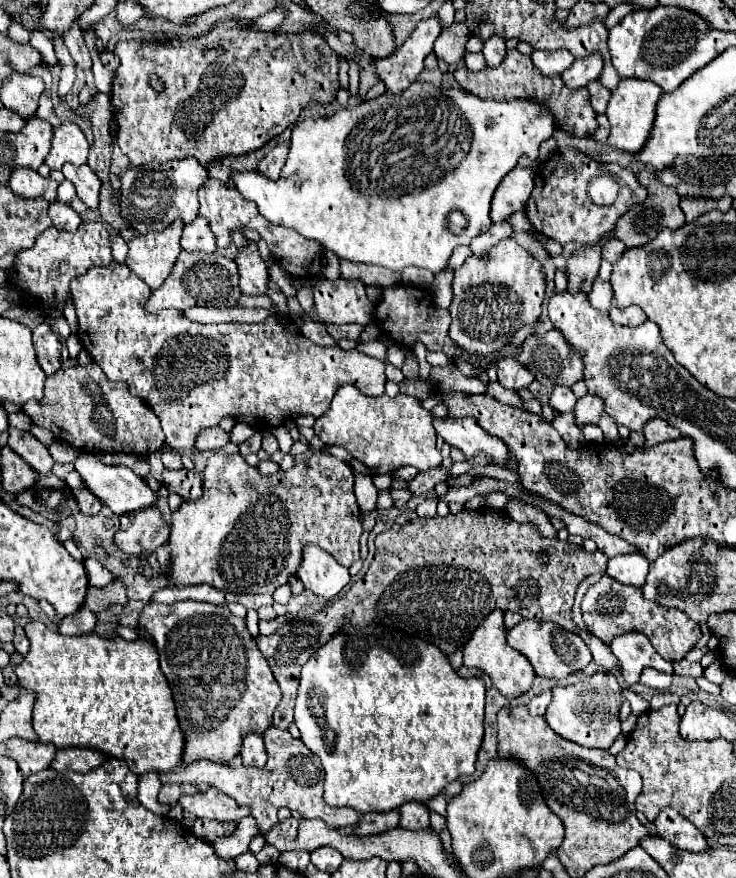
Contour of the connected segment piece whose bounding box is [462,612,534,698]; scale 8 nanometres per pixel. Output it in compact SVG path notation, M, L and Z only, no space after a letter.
M492 612L490 616L486 616L486 620L474 630L474 636L462 648L462 652L464 652L464 666L482 668L486 674L490 674L494 686L508 698L514 698L532 686L532 678L534 678L532 664L526 660L526 656L510 648L506 642L504 612Z

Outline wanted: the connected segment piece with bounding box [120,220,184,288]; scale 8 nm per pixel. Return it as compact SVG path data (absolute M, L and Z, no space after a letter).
M174 220L166 230L148 232L146 236L134 232L134 228L120 232L130 248L126 266L150 288L162 286L166 276L170 276L176 264L176 258L182 250L180 246L182 228L184 228L184 222Z

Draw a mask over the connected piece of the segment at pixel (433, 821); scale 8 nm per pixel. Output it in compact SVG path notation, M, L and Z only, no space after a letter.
M430 812L430 828L434 830L434 832L438 832L438 836L442 838L442 844L444 844L444 848L446 848L446 852L450 854L452 852L452 848L450 848L450 832L448 832L448 828L446 828L446 820L444 820L444 816L440 816L440 814L436 814L436 812Z

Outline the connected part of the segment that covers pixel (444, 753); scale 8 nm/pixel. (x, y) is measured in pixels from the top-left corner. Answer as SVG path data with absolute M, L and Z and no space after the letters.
M368 624L366 628L360 630L366 634L366 638L358 640L346 640L340 634L330 636L326 644L322 644L316 654L302 666L302 676L300 676L300 688L298 688L298 698L296 698L296 708L294 708L294 722L300 730L302 742L322 760L324 766L324 800L328 806L350 806L362 814L366 812L388 812L400 808L404 802L418 800L426 802L440 794L446 784L454 782L462 774L472 774L474 772L474 762L476 762L476 752L482 744L482 734L484 734L484 680L482 678L462 678L450 664L448 656L440 650L434 648L434 644L424 642L420 638L406 638L404 634L394 634L390 628L382 628L380 624Z

